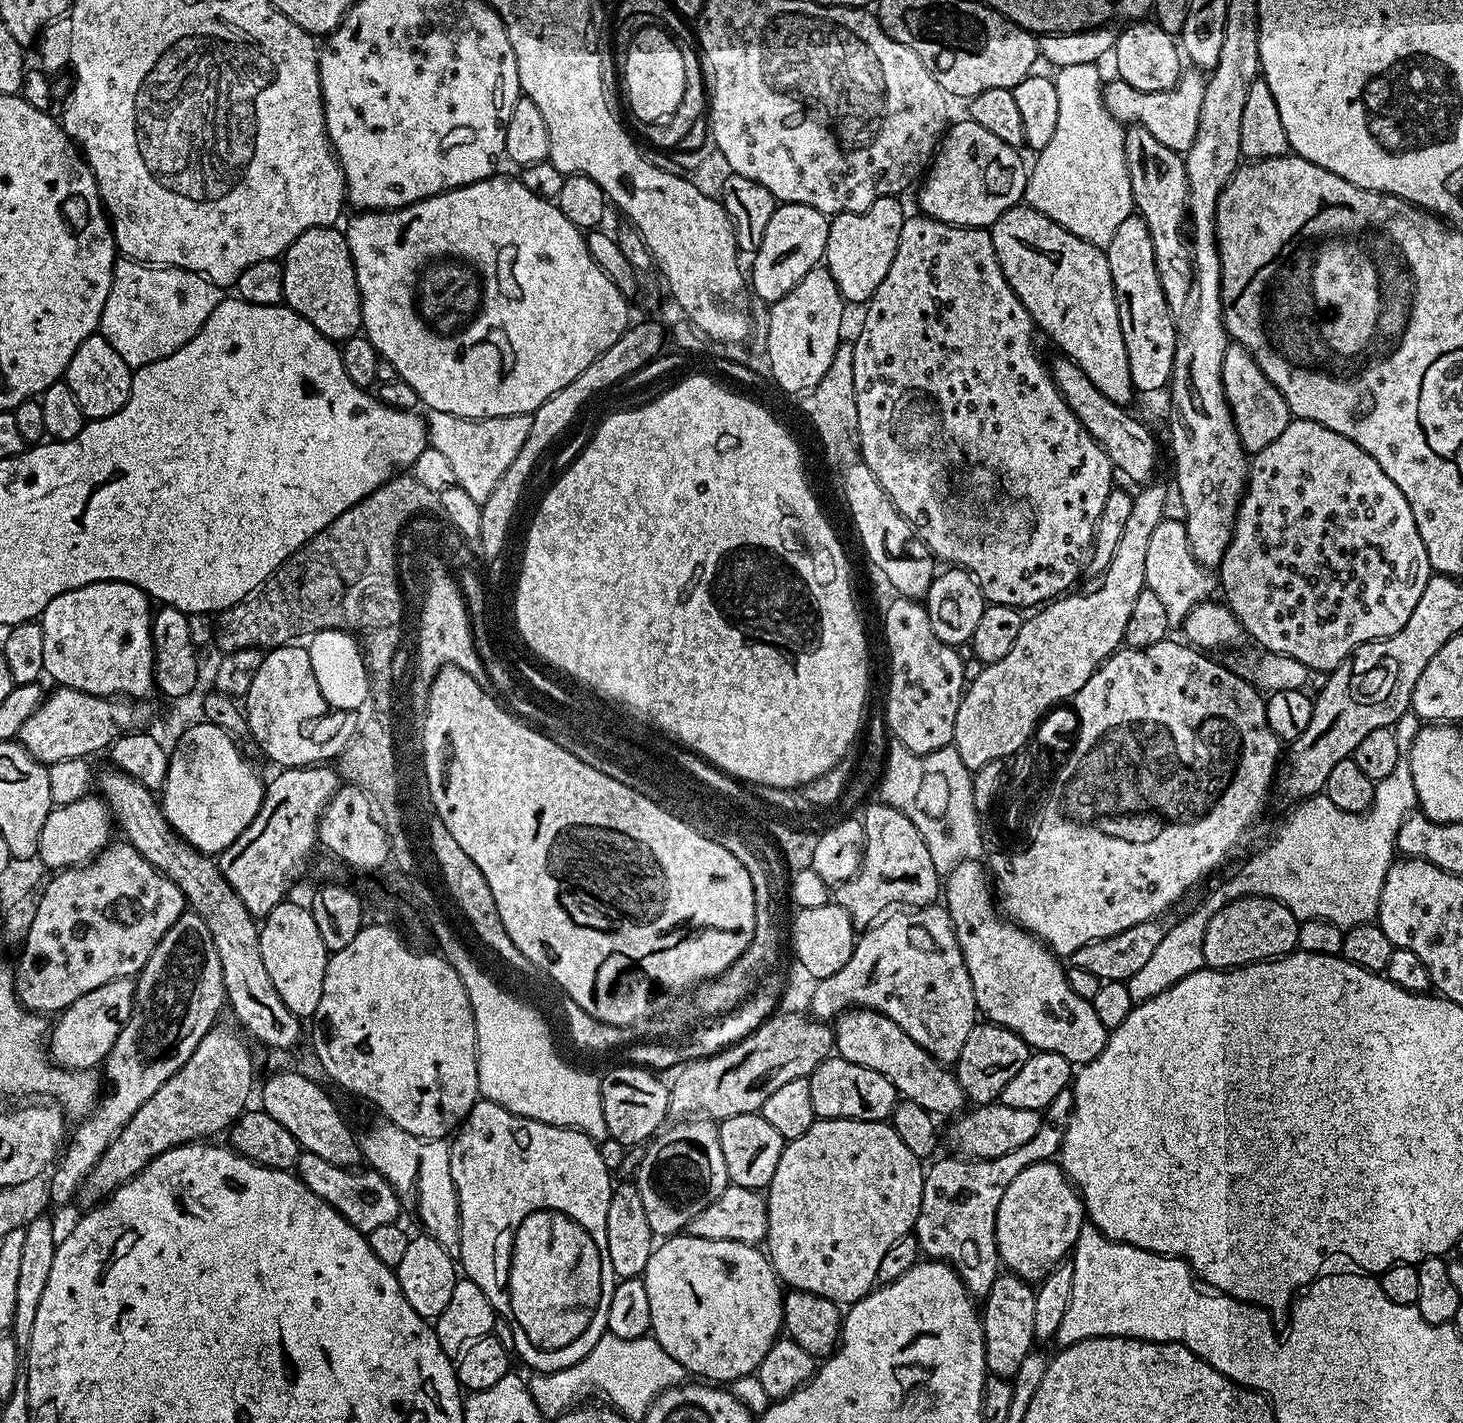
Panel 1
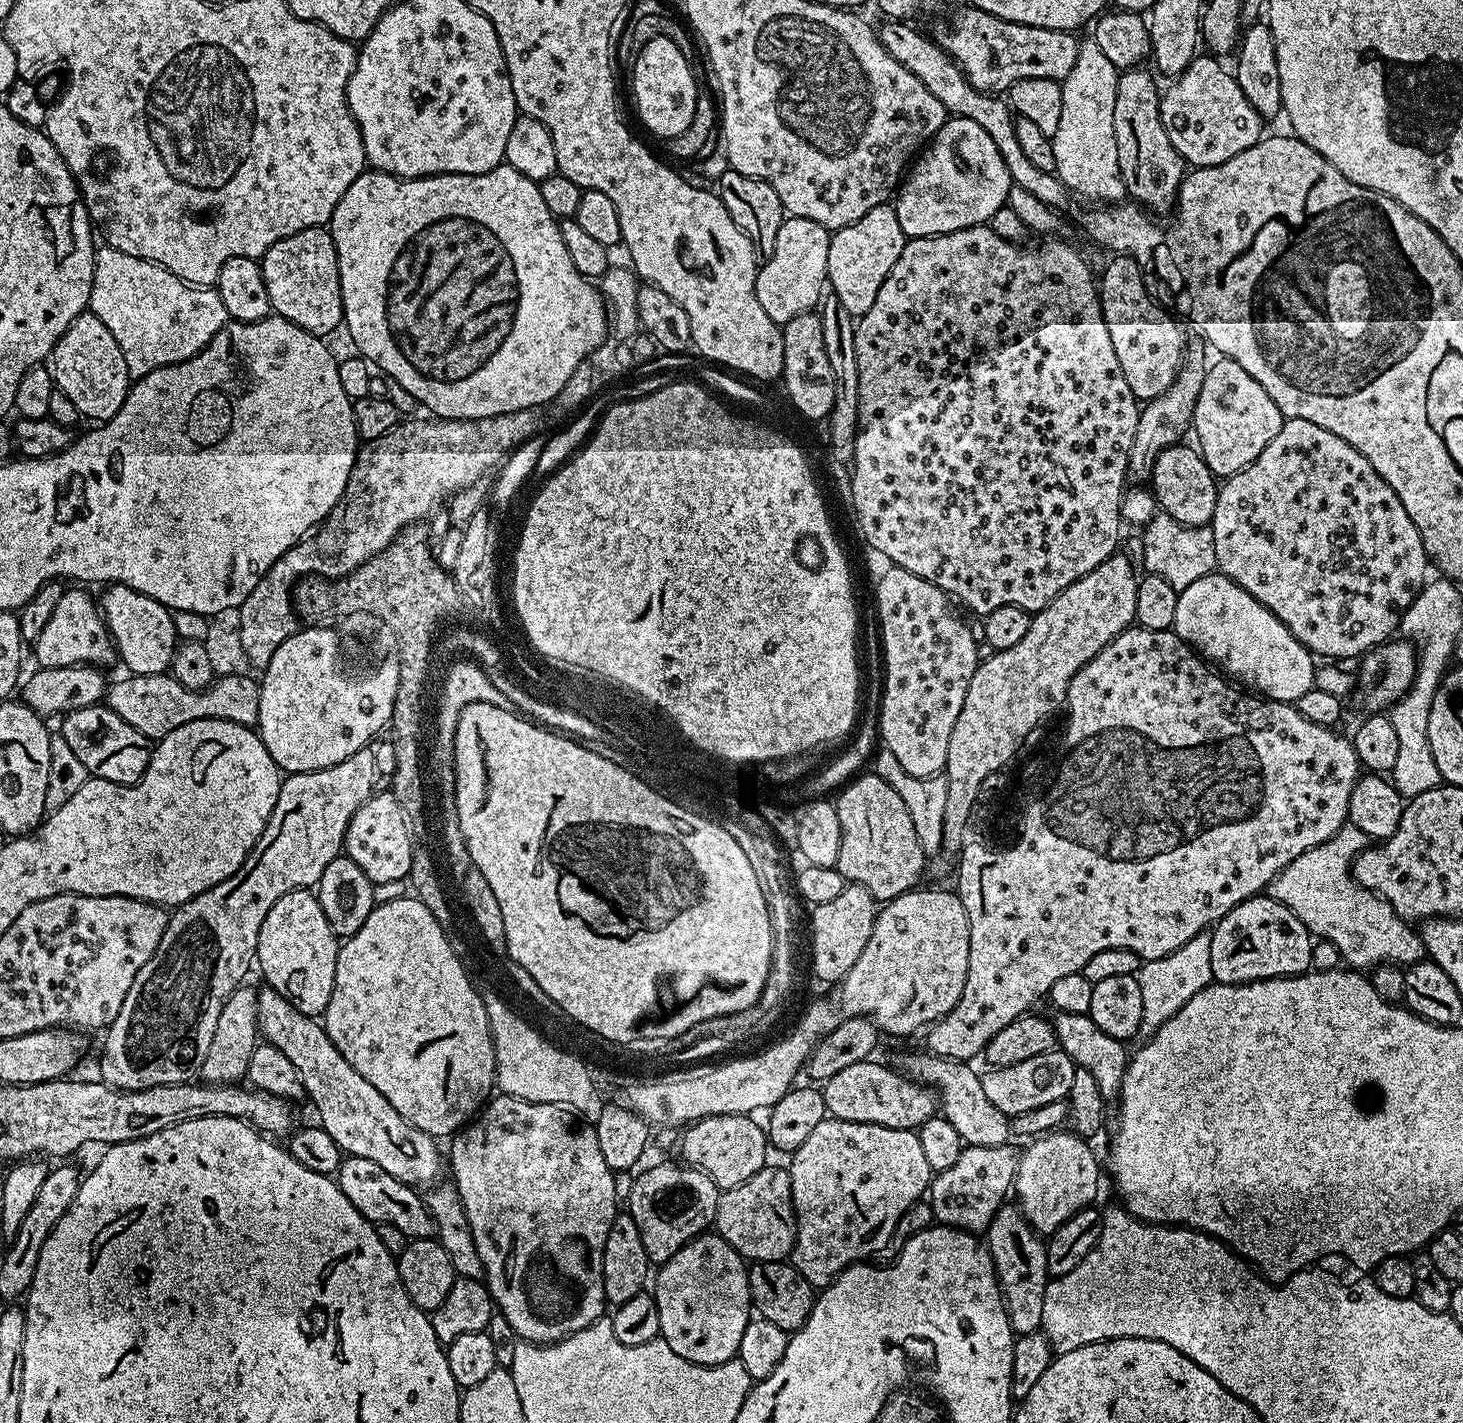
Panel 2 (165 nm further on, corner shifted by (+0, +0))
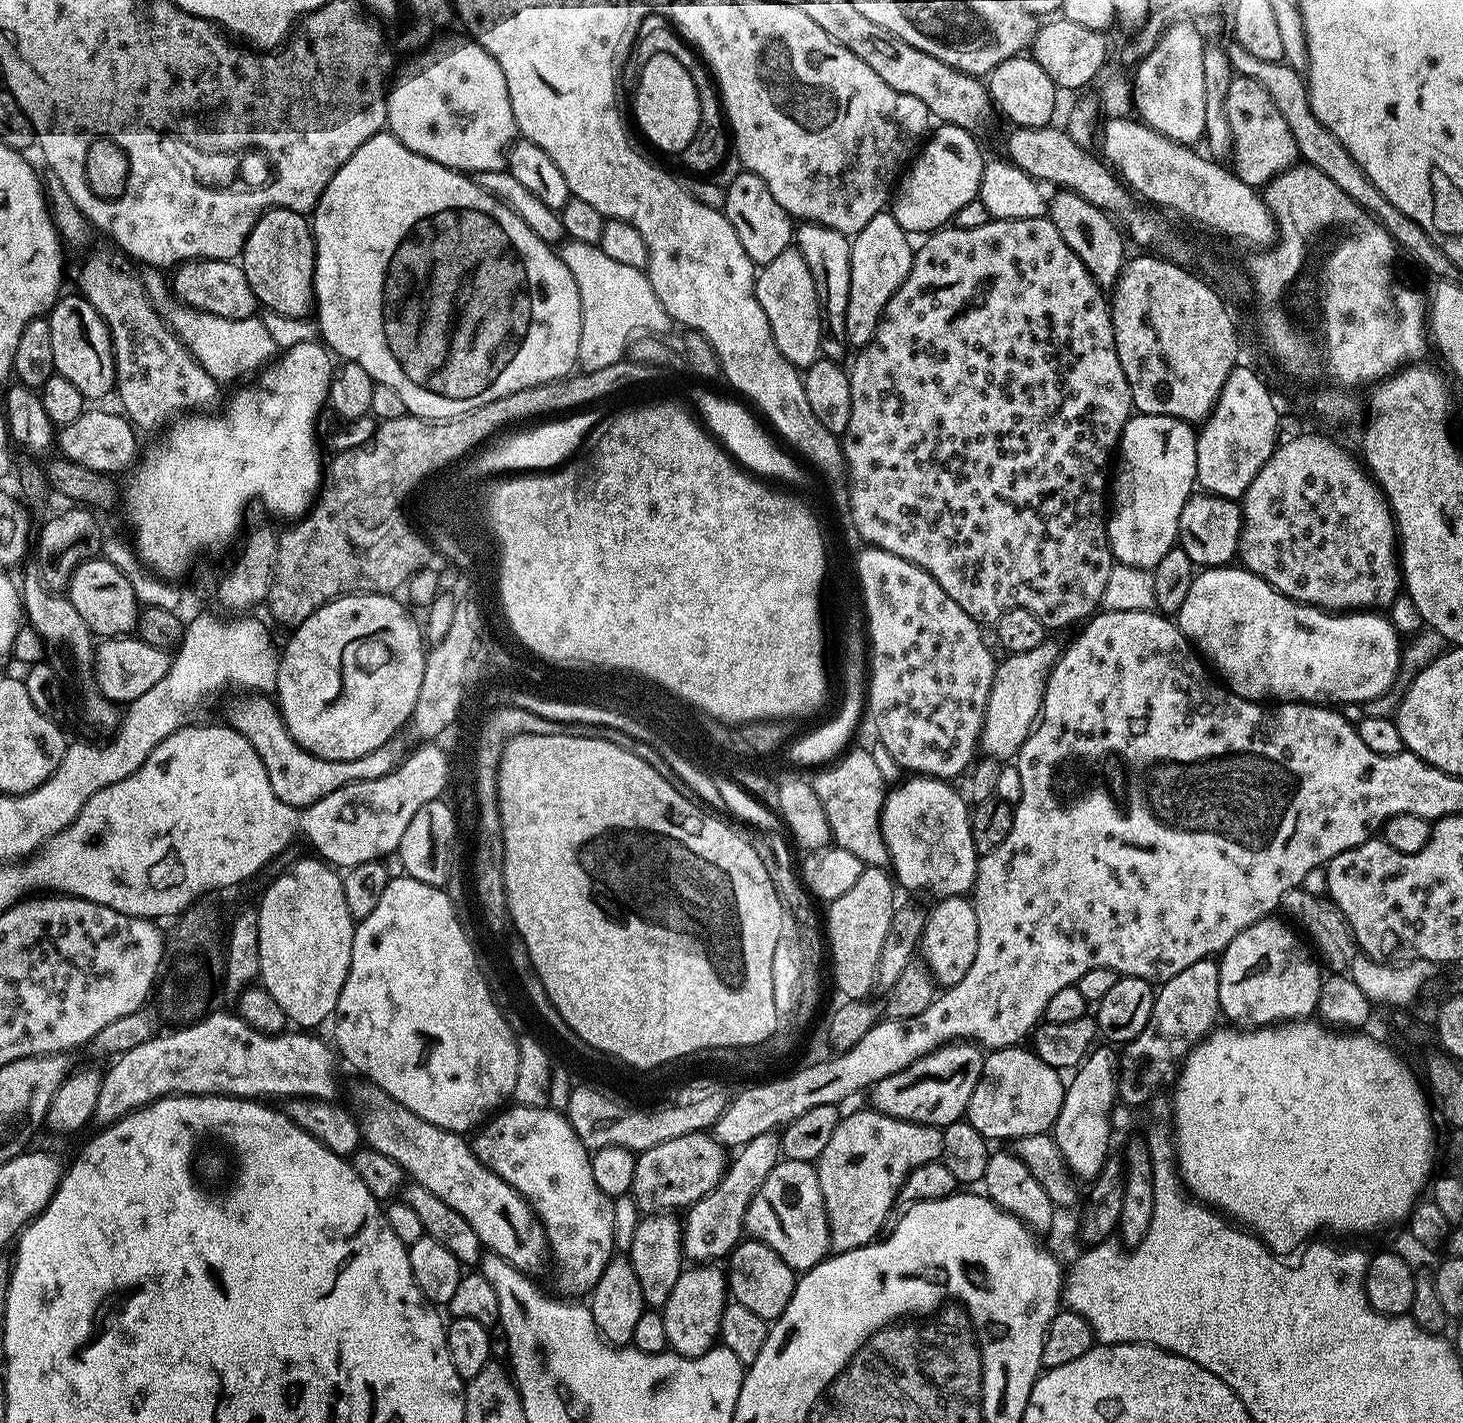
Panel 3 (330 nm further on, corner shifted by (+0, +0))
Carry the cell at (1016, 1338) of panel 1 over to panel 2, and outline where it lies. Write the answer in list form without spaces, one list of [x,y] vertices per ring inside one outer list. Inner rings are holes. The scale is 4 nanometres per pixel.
[[[1005,1202],[996,1211],[986,1230],[987,1236],[986,1247],[996,1267],[1000,1293],[1004,1296],[1013,1333],[1025,1336],[1040,1331],[1042,1302],[1046,1298],[1046,1286],[1050,1279],[1046,1266],[1047,1243],[1012,1202]]]

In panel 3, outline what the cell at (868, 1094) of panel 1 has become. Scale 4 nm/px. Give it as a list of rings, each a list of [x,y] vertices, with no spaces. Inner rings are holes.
[[[957,1042],[951,1046],[939,1048],[937,1052],[931,1052],[918,1058],[918,1062],[906,1066],[906,1070],[898,1070],[898,1074],[890,1074],[890,1078],[882,1078],[872,1085],[870,1089],[871,1107],[875,1111],[899,1120],[928,1124],[932,1128],[942,1130],[946,1125],[961,1119],[967,1113],[970,1094],[974,1094],[974,1086],[978,1086],[978,1078],[984,1069],[984,1057],[985,1053],[979,1047],[968,1042]]]

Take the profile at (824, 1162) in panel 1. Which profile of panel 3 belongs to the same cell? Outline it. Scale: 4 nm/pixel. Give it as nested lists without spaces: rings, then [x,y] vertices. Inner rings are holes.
[[[875,1110],[852,1112],[838,1122],[826,1150],[822,1150],[814,1167],[818,1174],[818,1186],[828,1215],[830,1248],[833,1253],[849,1252],[873,1243],[881,1235],[880,1227],[888,1220],[892,1207],[897,1207],[900,1187],[917,1168],[931,1160],[939,1160],[942,1154],[943,1131],[928,1124],[915,1124],[909,1120],[899,1120]]]

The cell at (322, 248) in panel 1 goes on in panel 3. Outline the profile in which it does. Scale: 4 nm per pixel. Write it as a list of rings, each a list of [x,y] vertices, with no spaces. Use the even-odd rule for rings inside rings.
[[[272,208],[264,212],[254,230],[250,230],[238,263],[246,274],[246,282],[250,282],[250,290],[254,290],[257,305],[269,312],[296,319],[307,317],[313,311],[316,243],[305,213],[285,208]]]

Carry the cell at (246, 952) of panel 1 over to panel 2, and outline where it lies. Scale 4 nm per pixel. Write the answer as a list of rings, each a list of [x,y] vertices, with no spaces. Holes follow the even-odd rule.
[[[264,986],[258,991],[258,1026],[259,1035],[267,1043],[278,1046],[278,1050],[294,1062],[307,1099],[312,1099],[320,1115],[319,1127],[334,1138],[341,1153],[370,1158],[370,1162],[378,1162],[386,1174],[394,1174],[403,1184],[428,1186],[441,1179],[440,1148],[436,1145],[439,1143],[430,1134],[418,1130],[418,1126],[406,1122],[406,1118],[342,1058],[338,1046],[330,1042],[330,1034],[326,1034],[317,1017],[302,1014],[302,1010],[278,994],[278,990]]]

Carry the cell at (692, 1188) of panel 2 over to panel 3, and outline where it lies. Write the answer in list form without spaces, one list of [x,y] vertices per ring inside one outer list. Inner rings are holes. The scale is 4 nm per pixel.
[[[657,1212],[640,1218],[633,1242],[626,1251],[627,1260],[634,1266],[634,1274],[638,1274],[638,1286],[642,1286],[645,1305],[652,1310],[663,1309],[668,1303],[670,1290],[674,1290],[674,1282],[678,1282],[686,1264],[682,1224],[674,1217],[675,1215],[666,1212]]]

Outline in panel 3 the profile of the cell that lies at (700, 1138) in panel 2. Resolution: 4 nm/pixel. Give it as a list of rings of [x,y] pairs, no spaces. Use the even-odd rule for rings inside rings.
[[[707,1131],[682,1134],[682,1138],[670,1138],[670,1142],[662,1142],[658,1146],[650,1146],[646,1151],[639,1153],[634,1166],[634,1182],[630,1195],[636,1200],[639,1211],[644,1214],[657,1212],[671,1213],[672,1208],[687,1210],[710,1190],[714,1190],[723,1179],[730,1165],[730,1152],[725,1145],[716,1139],[715,1135]]]

